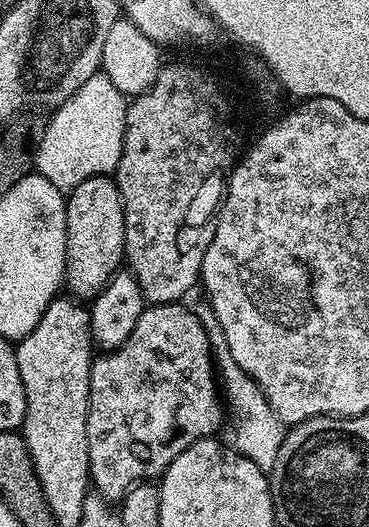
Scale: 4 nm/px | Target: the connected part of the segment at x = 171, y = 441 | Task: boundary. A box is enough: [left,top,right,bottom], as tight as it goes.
[86,302,226,504]

